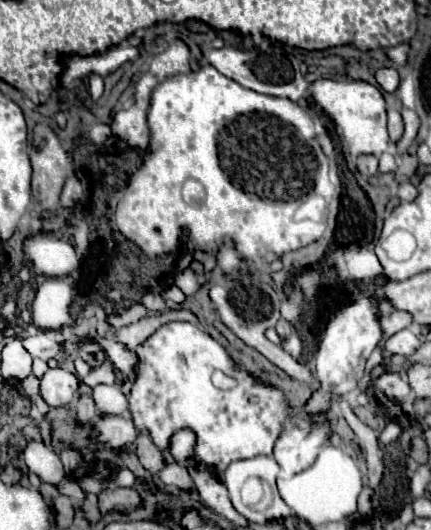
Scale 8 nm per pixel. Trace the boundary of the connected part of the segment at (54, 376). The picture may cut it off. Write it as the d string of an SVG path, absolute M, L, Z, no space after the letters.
M50 368L40 378L40 394L50 408L68 406L80 388L80 380L62 368Z

